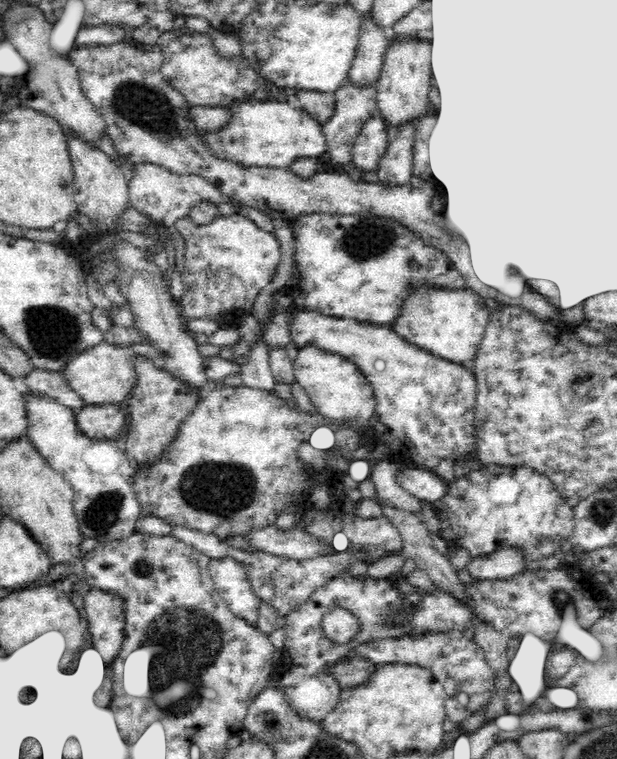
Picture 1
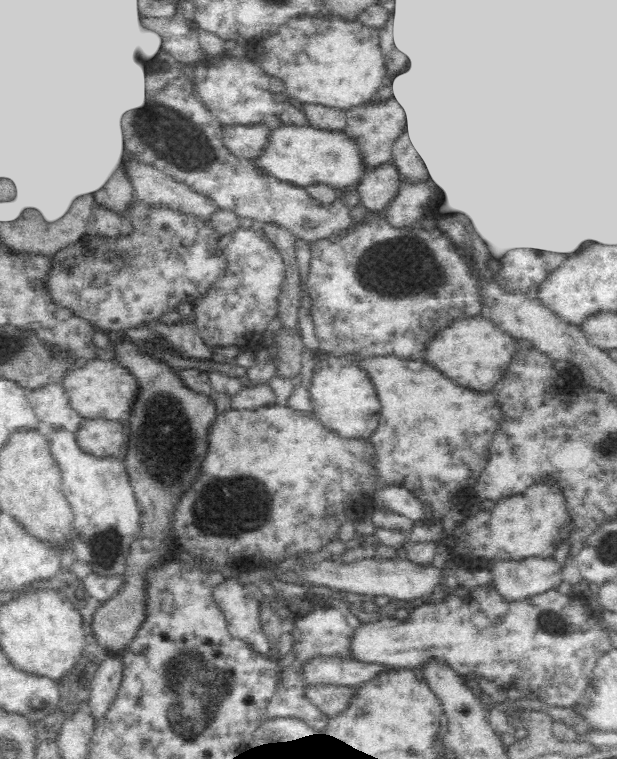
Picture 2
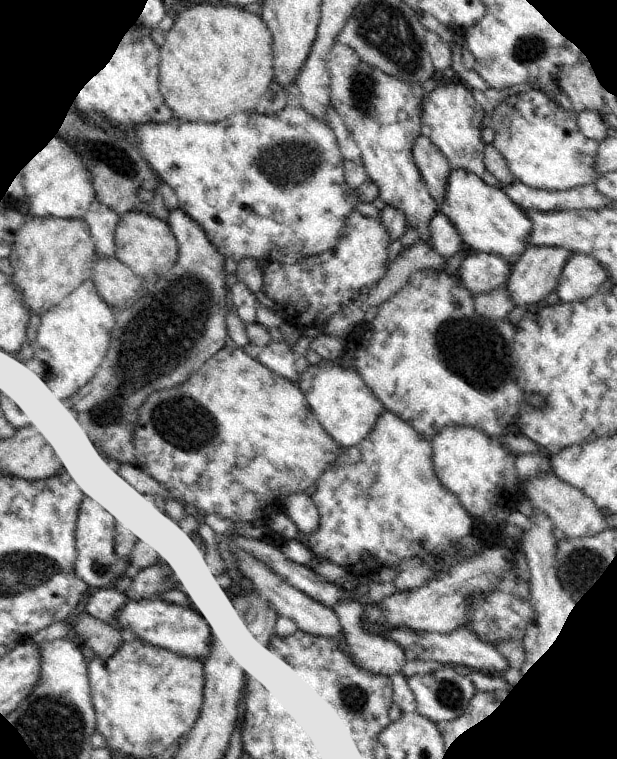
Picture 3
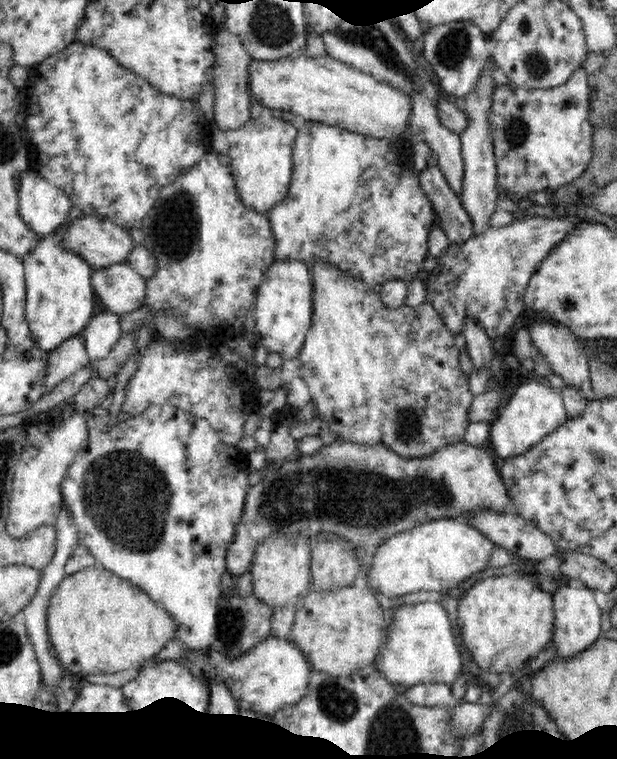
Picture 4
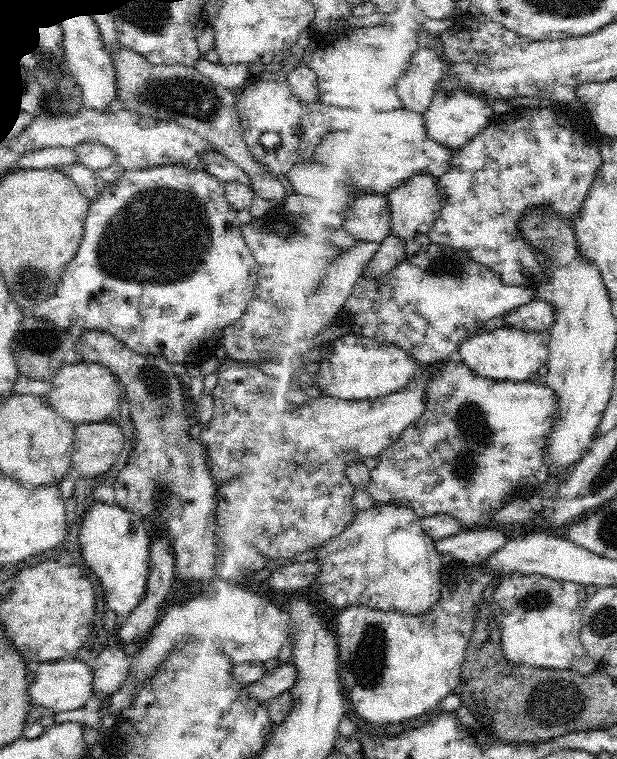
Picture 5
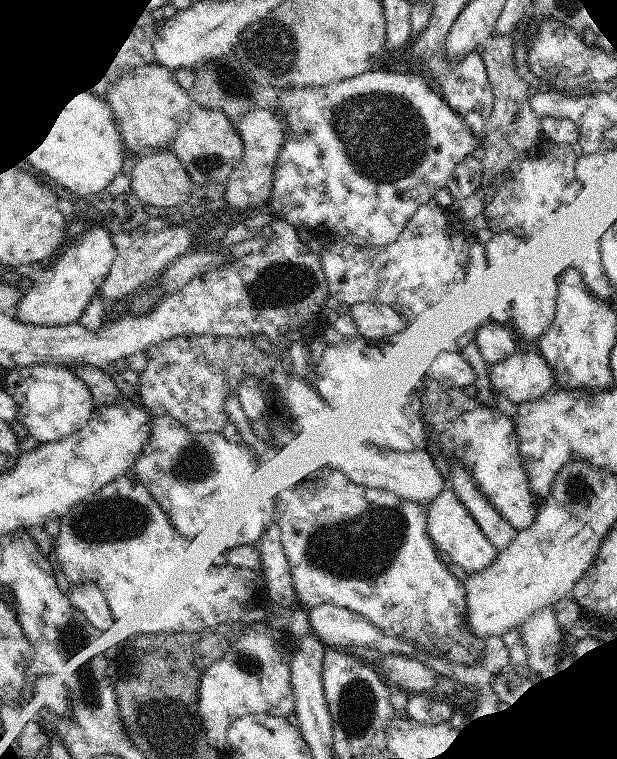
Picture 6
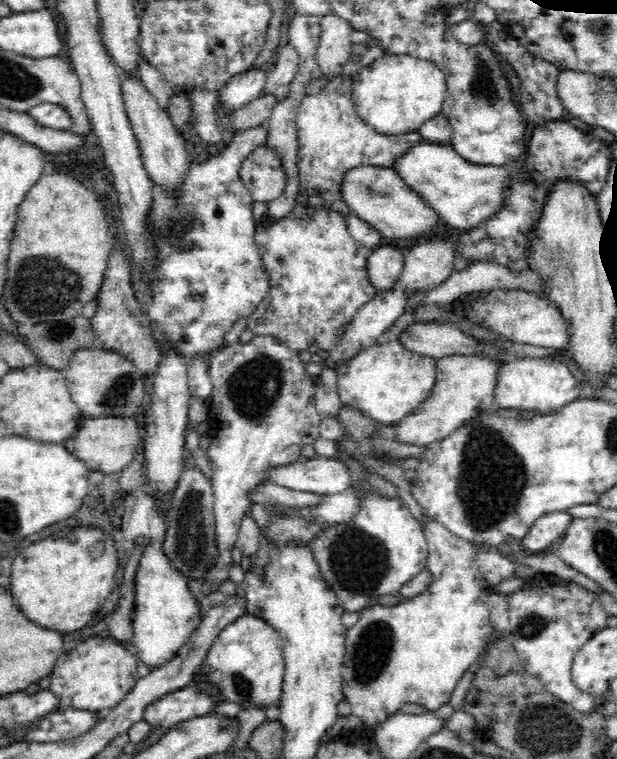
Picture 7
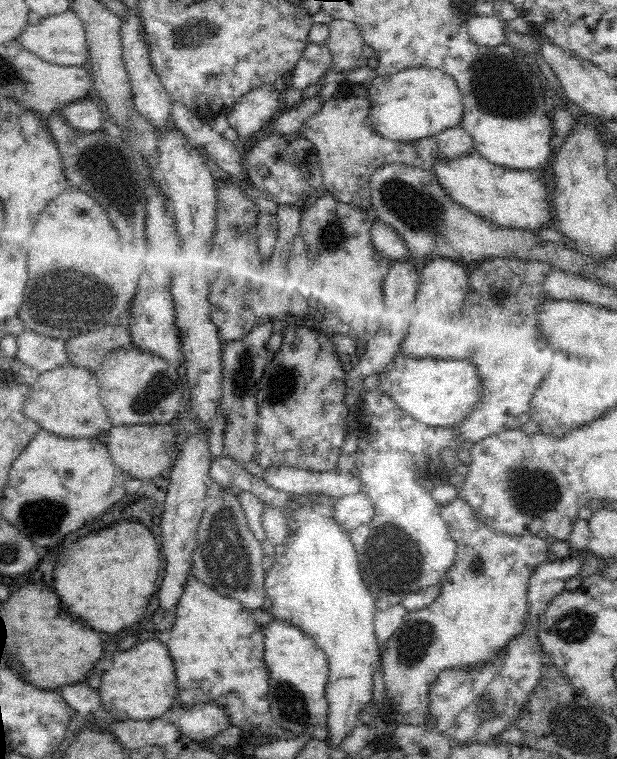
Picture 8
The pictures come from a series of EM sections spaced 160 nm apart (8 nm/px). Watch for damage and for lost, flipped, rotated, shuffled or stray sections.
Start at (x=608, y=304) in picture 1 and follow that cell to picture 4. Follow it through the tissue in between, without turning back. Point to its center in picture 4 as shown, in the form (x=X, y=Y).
(x=232, y=107)

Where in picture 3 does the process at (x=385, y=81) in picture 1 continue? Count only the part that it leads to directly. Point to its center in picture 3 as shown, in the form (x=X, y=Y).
(x=535, y=275)

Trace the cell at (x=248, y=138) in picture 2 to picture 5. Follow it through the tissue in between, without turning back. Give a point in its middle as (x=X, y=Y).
(x=311, y=180)

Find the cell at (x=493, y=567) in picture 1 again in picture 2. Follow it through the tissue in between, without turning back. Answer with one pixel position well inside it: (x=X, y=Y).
(x=513, y=582)

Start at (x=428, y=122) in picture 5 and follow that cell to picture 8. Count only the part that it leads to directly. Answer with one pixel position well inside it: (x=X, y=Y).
(x=416, y=23)

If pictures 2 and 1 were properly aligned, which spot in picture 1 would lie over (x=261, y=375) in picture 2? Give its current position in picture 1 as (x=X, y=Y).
(x=252, y=353)

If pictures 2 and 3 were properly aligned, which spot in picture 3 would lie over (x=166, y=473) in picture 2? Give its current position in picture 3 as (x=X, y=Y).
(x=148, y=353)

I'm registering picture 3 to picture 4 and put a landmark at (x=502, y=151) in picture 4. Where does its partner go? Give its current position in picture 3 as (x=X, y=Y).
(x=345, y=666)

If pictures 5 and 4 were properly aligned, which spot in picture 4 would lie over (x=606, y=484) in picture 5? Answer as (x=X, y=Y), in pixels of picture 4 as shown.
(x=400, y=60)

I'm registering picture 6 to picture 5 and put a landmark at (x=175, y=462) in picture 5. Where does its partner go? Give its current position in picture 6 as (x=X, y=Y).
(x=186, y=255)

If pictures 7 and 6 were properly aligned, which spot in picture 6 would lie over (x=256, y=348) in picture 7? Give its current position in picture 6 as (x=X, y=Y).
(x=323, y=260)

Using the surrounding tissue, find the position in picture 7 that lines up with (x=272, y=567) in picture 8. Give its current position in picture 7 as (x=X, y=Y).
(x=238, y=560)

